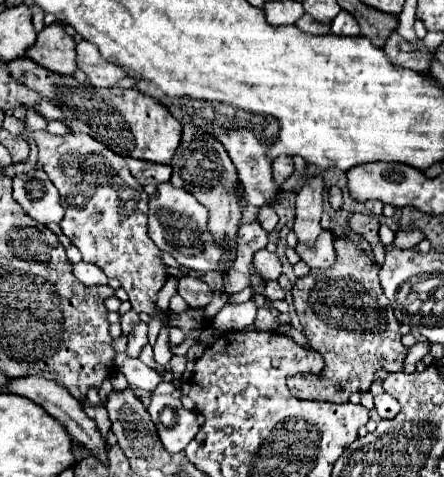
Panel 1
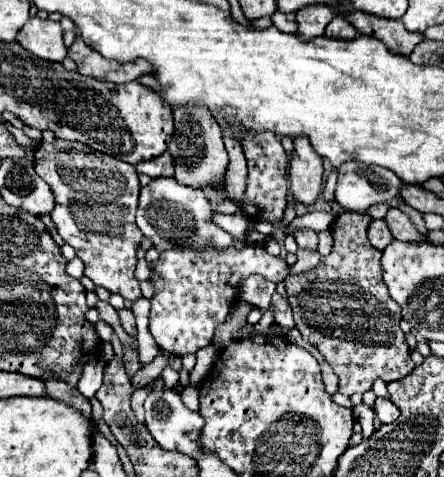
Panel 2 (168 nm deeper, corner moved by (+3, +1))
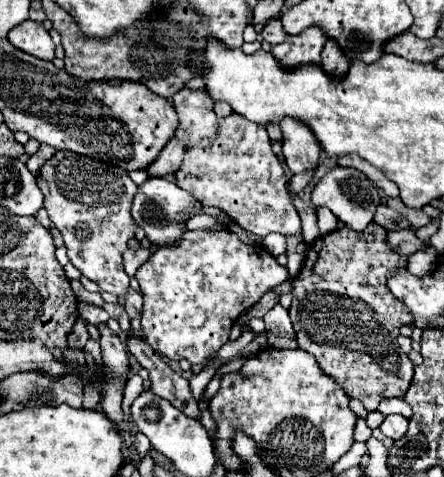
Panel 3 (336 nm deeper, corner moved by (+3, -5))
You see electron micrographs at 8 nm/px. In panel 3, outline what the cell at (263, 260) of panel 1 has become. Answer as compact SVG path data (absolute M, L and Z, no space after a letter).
M195 230L185 232L183 240L173 248L157 248L151 258L137 270L135 278L139 280L139 288L145 298L141 328L149 346L157 354L167 356L171 360L187 358L191 364L203 364L213 354L217 354L217 350L229 340L229 332L235 320L247 308L251 308L267 290L287 282L289 272L265 248L243 244L229 230Z

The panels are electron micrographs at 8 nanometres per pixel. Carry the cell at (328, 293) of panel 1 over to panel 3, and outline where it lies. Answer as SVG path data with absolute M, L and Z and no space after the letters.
M371 222L363 232L353 232L349 226L343 226L341 230L333 230L311 242L305 252L303 268L293 278L293 302L289 308L299 348L313 354L321 370L337 380L349 398L361 400L367 410L377 410L381 398L403 398L413 378L413 362L397 344L399 328L411 324L413 318L405 304L401 304L385 286L389 274L397 266L407 264L407 256L389 250L385 246L385 234L385 228Z

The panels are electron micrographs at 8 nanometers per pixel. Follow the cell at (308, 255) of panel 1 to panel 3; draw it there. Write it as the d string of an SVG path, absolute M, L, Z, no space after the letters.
M231 114L229 118L219 120L219 134L213 144L201 142L199 146L189 148L175 176L177 186L193 194L203 206L221 208L233 222L251 234L303 234L301 218L287 194L283 166L271 148L267 130L239 114Z

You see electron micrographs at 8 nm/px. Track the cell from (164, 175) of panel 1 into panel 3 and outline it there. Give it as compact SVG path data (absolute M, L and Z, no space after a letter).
M171 138L169 144L161 150L161 154L157 156L157 160L145 170L151 178L165 178L165 176L173 176L173 172L177 172L177 168L181 166L181 160L185 156L185 144Z

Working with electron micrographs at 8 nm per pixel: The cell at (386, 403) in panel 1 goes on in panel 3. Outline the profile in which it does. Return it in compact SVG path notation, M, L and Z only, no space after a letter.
M389 414L389 416L385 416L385 420L381 422L379 430L381 430L385 436L389 436L391 440L399 440L399 438L407 432L407 424L409 424L409 420L407 420L405 416L401 416L401 414Z

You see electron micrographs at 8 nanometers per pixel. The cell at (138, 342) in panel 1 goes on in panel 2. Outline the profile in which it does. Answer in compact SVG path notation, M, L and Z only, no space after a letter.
M121 308L121 310L117 310L117 314L119 314L119 320L121 320L123 330L127 330L129 336L137 336L137 328L135 328L135 316L133 316L133 312L131 312L129 308Z

